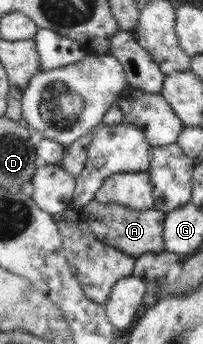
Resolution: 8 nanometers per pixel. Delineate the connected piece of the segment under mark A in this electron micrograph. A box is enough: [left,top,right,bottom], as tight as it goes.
[81,199,166,257]

